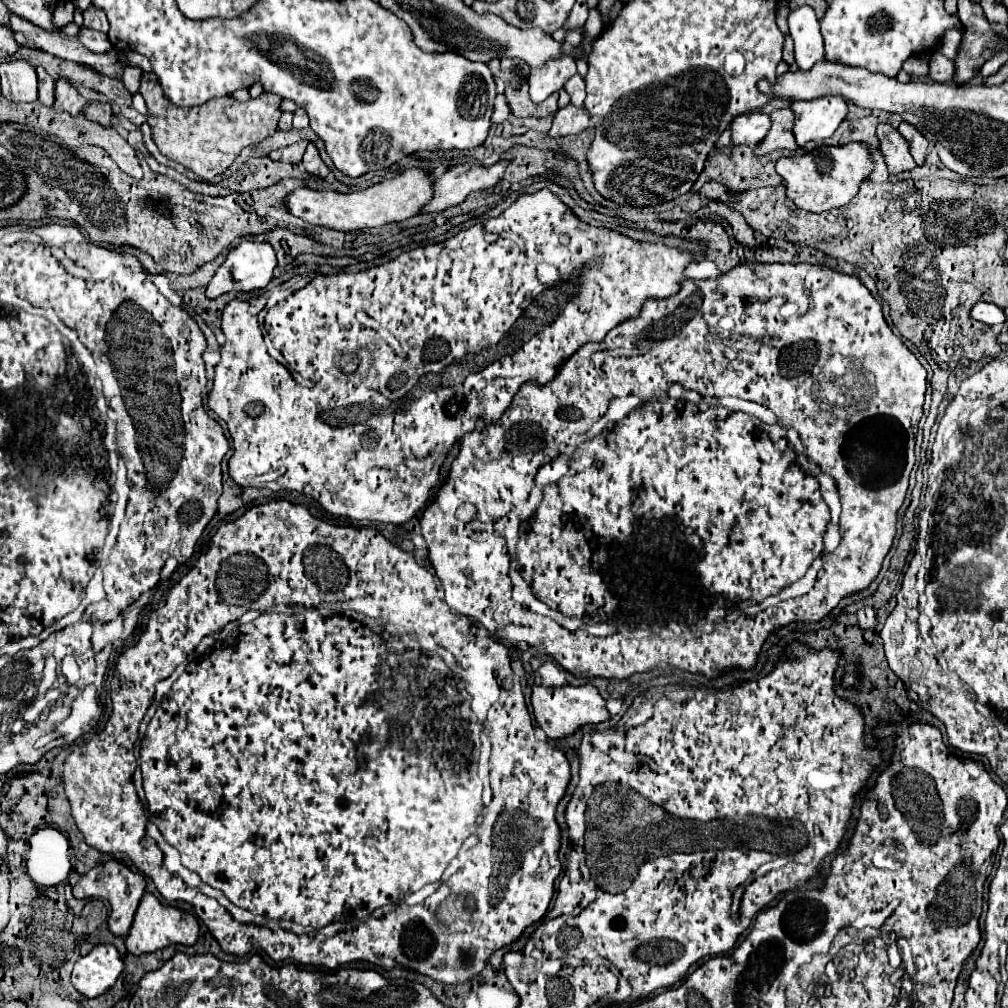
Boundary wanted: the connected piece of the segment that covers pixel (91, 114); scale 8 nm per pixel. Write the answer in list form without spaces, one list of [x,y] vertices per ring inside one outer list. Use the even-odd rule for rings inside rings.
[[[89,103],[87,107],[85,107],[85,117],[87,119],[93,119],[93,121],[97,121],[97,123],[101,123],[101,125],[111,125],[111,105],[109,103]]]

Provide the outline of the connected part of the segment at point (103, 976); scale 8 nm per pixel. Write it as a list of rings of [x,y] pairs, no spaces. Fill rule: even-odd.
[[[103,943],[93,947],[91,953],[77,959],[71,981],[73,987],[85,997],[97,997],[115,983],[121,971],[123,961],[117,949],[109,943]]]

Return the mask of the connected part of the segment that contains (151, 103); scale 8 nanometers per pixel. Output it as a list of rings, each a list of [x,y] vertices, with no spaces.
[[[143,73],[139,93],[147,103],[147,121],[159,151],[195,171],[205,181],[211,181],[215,175],[223,173],[245,147],[257,145],[271,137],[277,131],[281,117],[281,97],[275,93],[261,93],[257,99],[249,99],[245,103],[225,95],[223,99],[211,99],[199,107],[171,107],[171,101],[163,95],[155,73]]]

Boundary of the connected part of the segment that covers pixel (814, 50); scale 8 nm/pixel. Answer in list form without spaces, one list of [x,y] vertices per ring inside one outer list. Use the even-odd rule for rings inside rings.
[[[795,7],[789,13],[789,33],[795,41],[795,63],[799,69],[811,69],[823,61],[823,35],[819,31],[819,19],[813,7]]]

